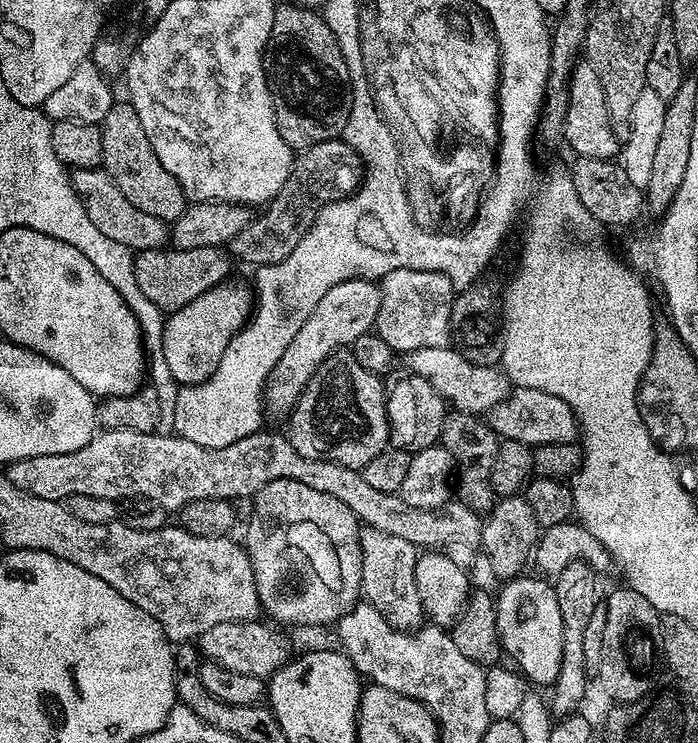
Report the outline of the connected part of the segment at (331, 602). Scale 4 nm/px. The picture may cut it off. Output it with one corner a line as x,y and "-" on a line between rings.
271,480
256,493
251,504
252,513
248,516
248,529
244,532
242,543
248,549
250,566
254,570
254,586
258,590
263,615
277,625
335,625
340,616
362,596
361,525
350,506
297,480

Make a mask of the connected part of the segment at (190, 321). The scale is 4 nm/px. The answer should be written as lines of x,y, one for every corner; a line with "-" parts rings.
232,278
208,290
202,298
194,298
190,306
182,306
182,310
171,313
164,321
162,350
176,383
181,386
205,384
218,362
222,362
222,354
226,354
226,346
233,336
248,323
253,307
253,289

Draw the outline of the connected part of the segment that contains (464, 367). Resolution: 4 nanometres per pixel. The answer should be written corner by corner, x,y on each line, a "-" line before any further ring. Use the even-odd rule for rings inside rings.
452,346
414,350
407,353
406,360
408,360
407,371
413,376
426,378
430,382
430,386
434,386
434,390
438,390
438,394
444,400
445,405
451,406
455,411
465,412
471,416
480,416
491,412
494,406
498,406
508,397
510,391
510,381
499,367
478,366
474,362
467,360
463,351
457,350

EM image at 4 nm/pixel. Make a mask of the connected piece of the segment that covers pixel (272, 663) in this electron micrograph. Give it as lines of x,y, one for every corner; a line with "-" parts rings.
231,620
230,622
218,622
218,626
210,626
199,638
198,652
204,655
203,659
210,664
217,664
226,670
234,670
234,674
250,674
261,678
271,678
276,670
288,663
288,640
271,623
260,620

